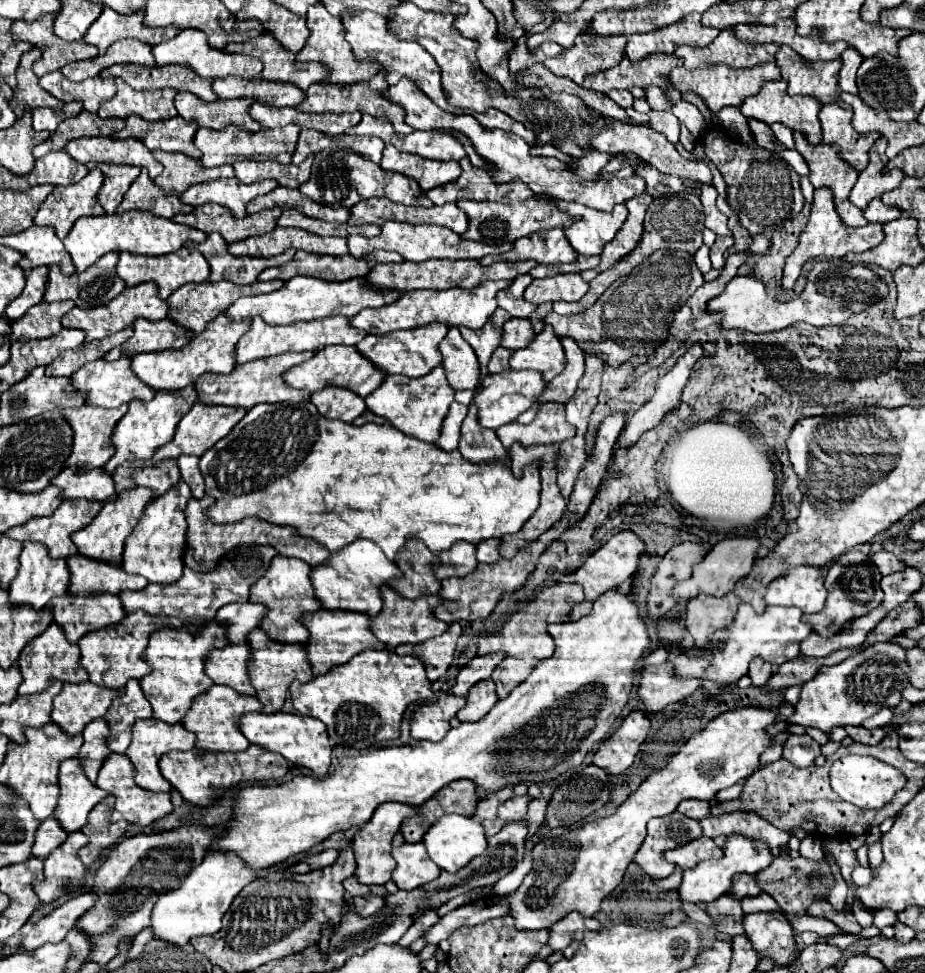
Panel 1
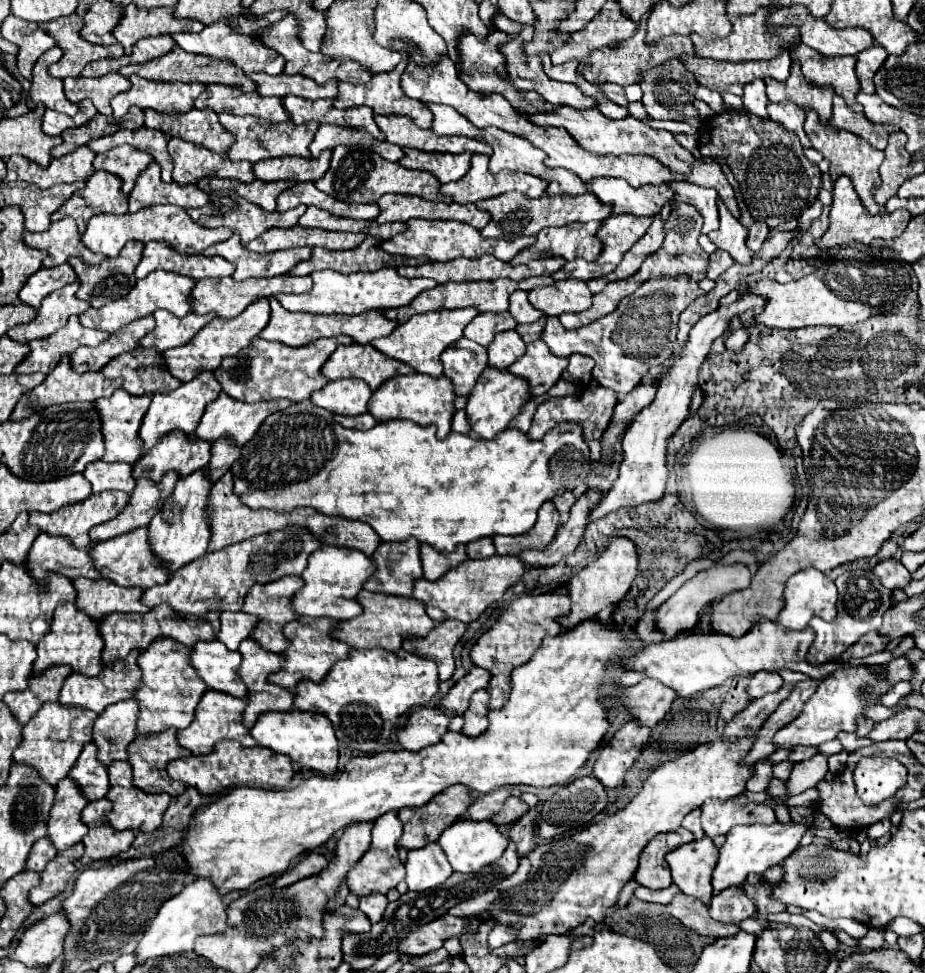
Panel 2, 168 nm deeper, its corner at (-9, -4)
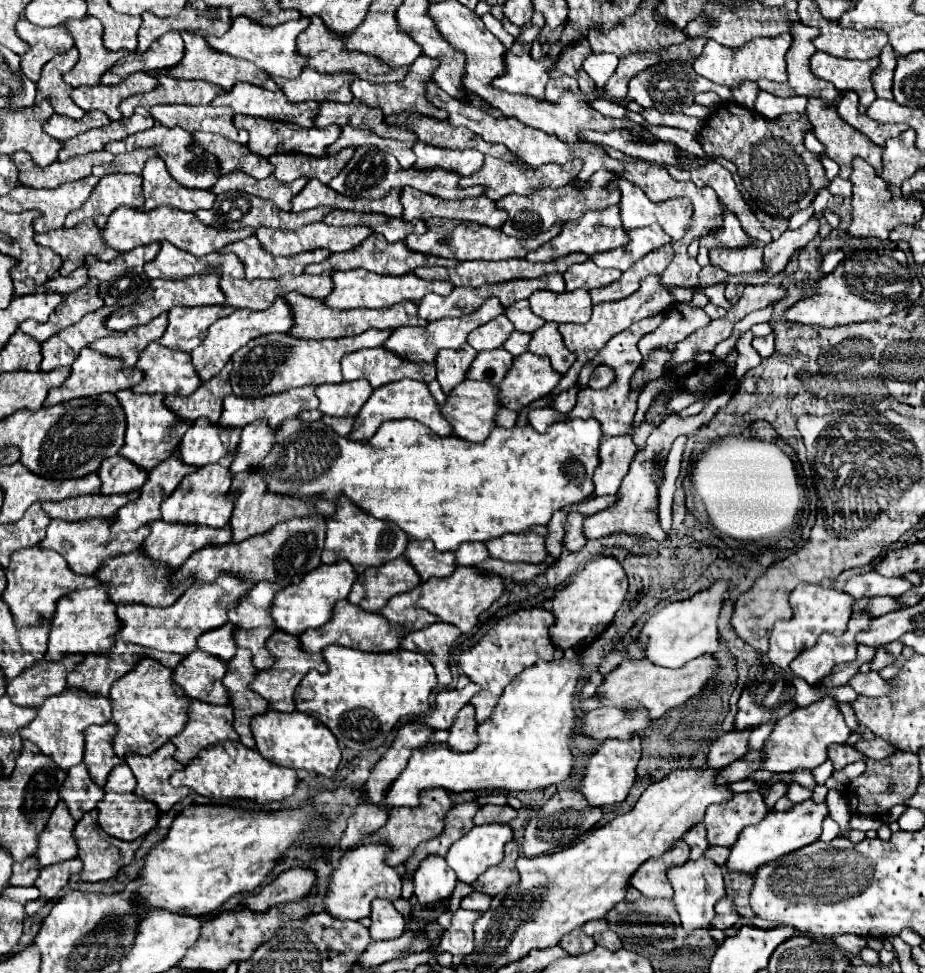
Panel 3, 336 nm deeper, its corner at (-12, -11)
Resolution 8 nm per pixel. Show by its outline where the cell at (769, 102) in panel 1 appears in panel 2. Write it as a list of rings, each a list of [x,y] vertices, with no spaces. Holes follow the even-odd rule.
[[[793,61],[791,65],[791,75],[787,81],[765,79],[765,85],[767,85],[767,97],[771,101],[795,101],[803,109],[815,109],[823,123],[829,121],[831,99],[835,91],[829,87],[821,89],[819,85],[809,85],[809,81],[801,77],[801,67],[797,65],[797,61]]]

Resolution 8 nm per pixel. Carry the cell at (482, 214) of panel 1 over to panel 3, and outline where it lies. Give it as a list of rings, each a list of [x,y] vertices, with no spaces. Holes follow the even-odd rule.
[[[596,172],[588,182],[592,184],[592,188],[586,188],[584,192],[572,188],[572,184],[558,188],[558,190],[550,190],[550,188],[542,188],[530,196],[518,196],[518,194],[510,194],[504,196],[496,202],[496,208],[506,210],[508,212],[508,220],[504,222],[504,226],[500,228],[504,234],[526,240],[532,236],[538,236],[540,232],[546,232],[548,228],[552,228],[556,222],[568,222],[568,220],[578,220],[582,218],[586,212],[590,210],[604,210],[608,206],[614,206],[620,202],[620,192],[606,192],[604,184],[608,184],[608,180],[612,180],[616,176],[612,176],[612,172]]]

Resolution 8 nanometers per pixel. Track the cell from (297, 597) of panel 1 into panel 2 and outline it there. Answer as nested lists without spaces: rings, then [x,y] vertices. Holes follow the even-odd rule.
[[[283,577],[283,579],[277,579],[273,583],[253,585],[251,591],[245,595],[243,611],[251,613],[251,615],[255,615],[259,619],[253,633],[251,633],[251,639],[257,641],[263,649],[267,649],[271,653],[283,653],[289,647],[289,641],[283,637],[283,627],[285,627],[285,623],[289,623],[289,621],[293,621],[297,617],[297,613],[291,609],[291,597],[301,587],[303,587],[301,577]]]

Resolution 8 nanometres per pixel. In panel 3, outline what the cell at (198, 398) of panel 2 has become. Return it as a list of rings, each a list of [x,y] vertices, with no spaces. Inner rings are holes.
[[[228,362],[220,374],[204,382],[190,396],[164,396],[164,406],[172,410],[180,420],[194,422],[198,418],[208,418],[208,422],[214,424],[220,418],[224,396],[232,394],[230,384],[228,384],[230,370],[232,366]]]

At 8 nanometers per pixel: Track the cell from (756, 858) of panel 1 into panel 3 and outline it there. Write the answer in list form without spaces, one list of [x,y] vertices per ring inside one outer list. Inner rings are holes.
[[[812,800],[794,804],[792,810],[786,812],[768,812],[768,816],[754,826],[748,826],[740,832],[736,844],[730,848],[730,856],[724,864],[724,870],[728,872],[756,872],[762,864],[772,862],[784,854],[790,854],[794,850],[800,850],[812,842],[818,840],[822,832],[822,820],[828,816],[826,804],[814,804]]]

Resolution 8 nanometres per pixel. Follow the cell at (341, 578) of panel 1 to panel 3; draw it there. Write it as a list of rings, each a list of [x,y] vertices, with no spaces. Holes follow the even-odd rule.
[[[340,560],[336,564],[320,564],[318,568],[308,572],[308,576],[304,576],[300,584],[292,584],[274,596],[272,618],[276,620],[278,630],[302,634],[308,628],[324,626],[326,622],[330,622],[334,614],[334,604],[348,596],[356,580],[358,580],[358,574],[352,568],[352,564],[348,564],[346,560]]]

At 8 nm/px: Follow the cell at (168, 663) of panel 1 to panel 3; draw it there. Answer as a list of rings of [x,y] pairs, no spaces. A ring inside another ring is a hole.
[[[142,658],[132,672],[128,672],[112,686],[110,698],[112,722],[118,726],[114,752],[120,758],[126,752],[152,754],[170,738],[178,736],[188,724],[188,708],[192,704],[190,696],[186,696],[186,692],[174,684],[174,672],[154,658]]]

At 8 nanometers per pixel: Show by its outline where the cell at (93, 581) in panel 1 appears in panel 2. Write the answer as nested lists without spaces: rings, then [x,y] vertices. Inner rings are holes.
[[[147,527],[133,529],[133,533],[123,533],[121,537],[113,537],[113,541],[103,541],[91,551],[91,557],[103,577],[123,587],[149,589],[153,585],[163,585],[165,581],[169,581],[169,573],[165,573],[165,569],[161,569],[161,565],[153,561],[153,551],[149,549],[147,541]]]

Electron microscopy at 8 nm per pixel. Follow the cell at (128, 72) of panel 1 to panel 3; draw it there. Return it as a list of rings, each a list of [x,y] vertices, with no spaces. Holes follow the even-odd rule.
[[[180,32],[182,34],[182,40],[184,40],[184,58],[168,68],[168,70],[162,70],[162,74],[168,74],[172,78],[184,78],[184,80],[204,80],[204,82],[212,82],[224,90],[232,88],[236,82],[250,82],[254,86],[260,86],[260,88],[266,88],[266,90],[280,90],[276,88],[274,80],[266,74],[266,72],[260,72],[260,68],[256,68],[254,64],[248,64],[248,60],[236,60],[232,56],[220,56],[220,52],[212,52],[212,48],[208,48],[208,44],[204,44],[204,38],[200,36],[194,36],[194,34],[188,34],[188,32]]]

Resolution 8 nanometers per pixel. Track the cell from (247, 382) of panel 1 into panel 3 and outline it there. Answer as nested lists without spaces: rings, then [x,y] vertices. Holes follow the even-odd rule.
[[[368,330],[352,338],[322,340],[312,344],[304,340],[292,340],[292,336],[288,334],[266,334],[266,336],[254,338],[232,356],[232,372],[230,372],[232,392],[240,398],[262,398],[262,396],[280,394],[292,388],[302,388],[302,386],[320,386],[326,382],[338,384],[342,382],[340,358],[344,354],[356,352],[362,348],[382,346],[382,342],[388,336],[390,332]]]

